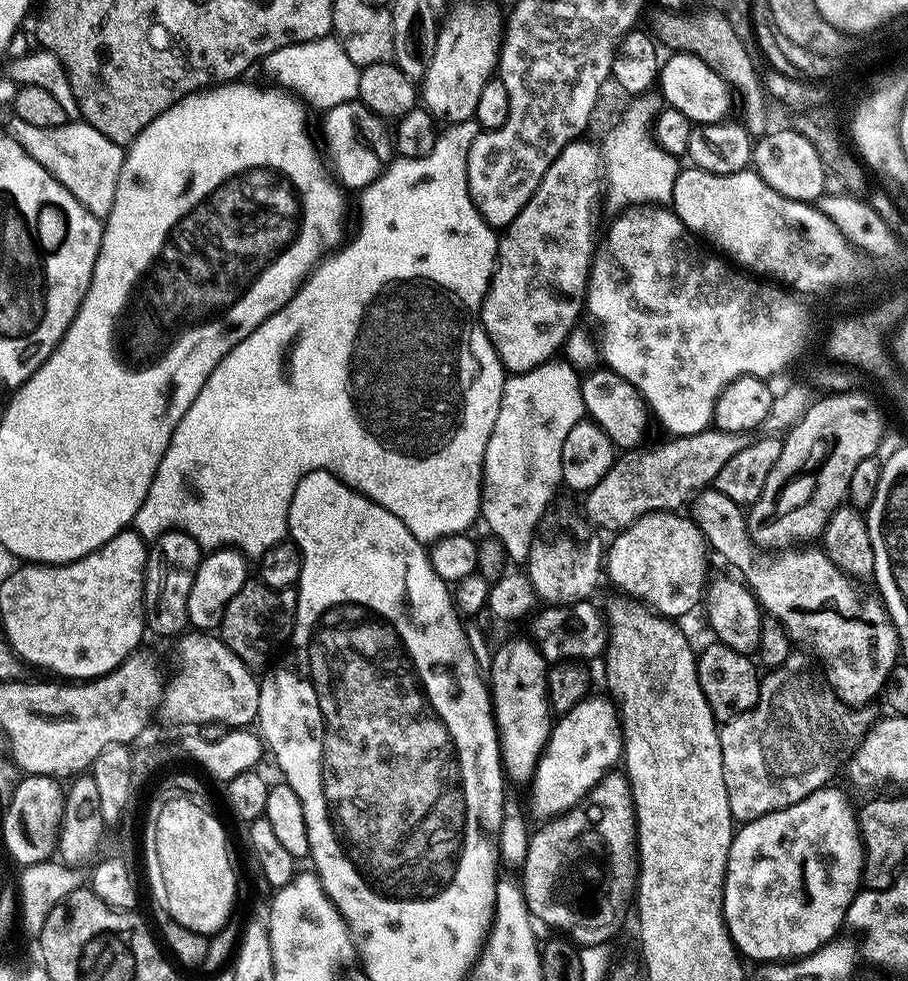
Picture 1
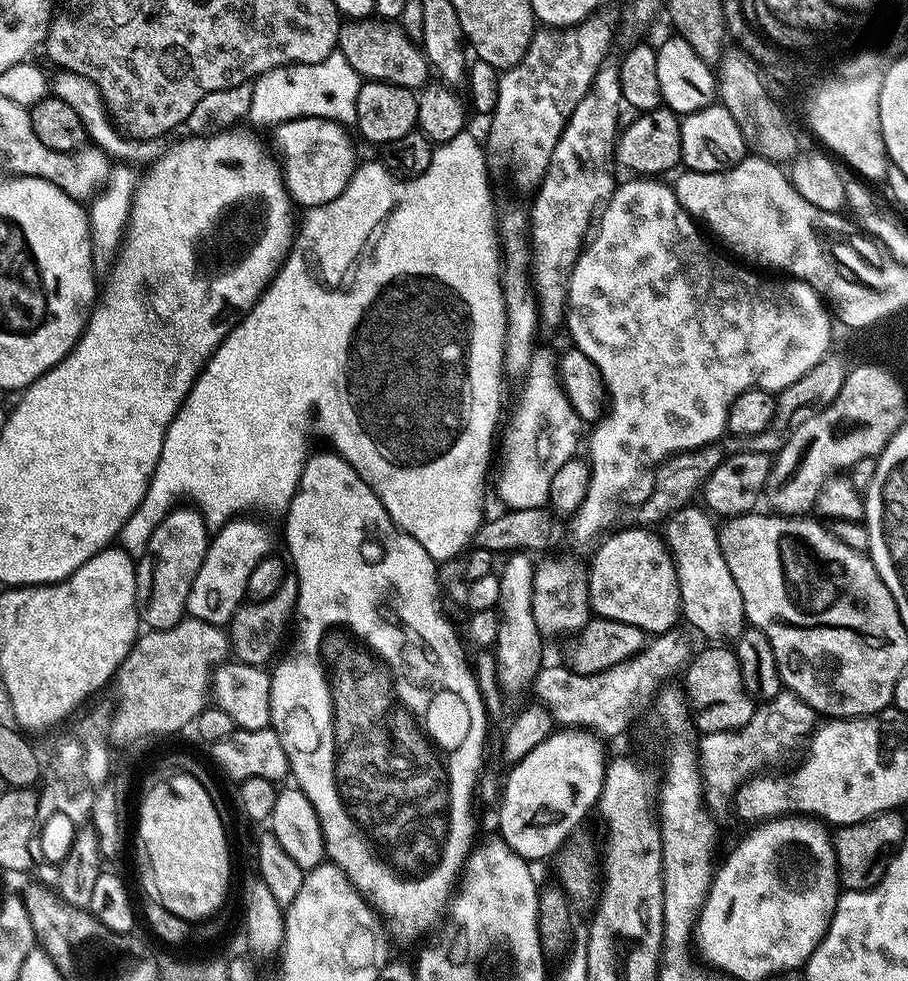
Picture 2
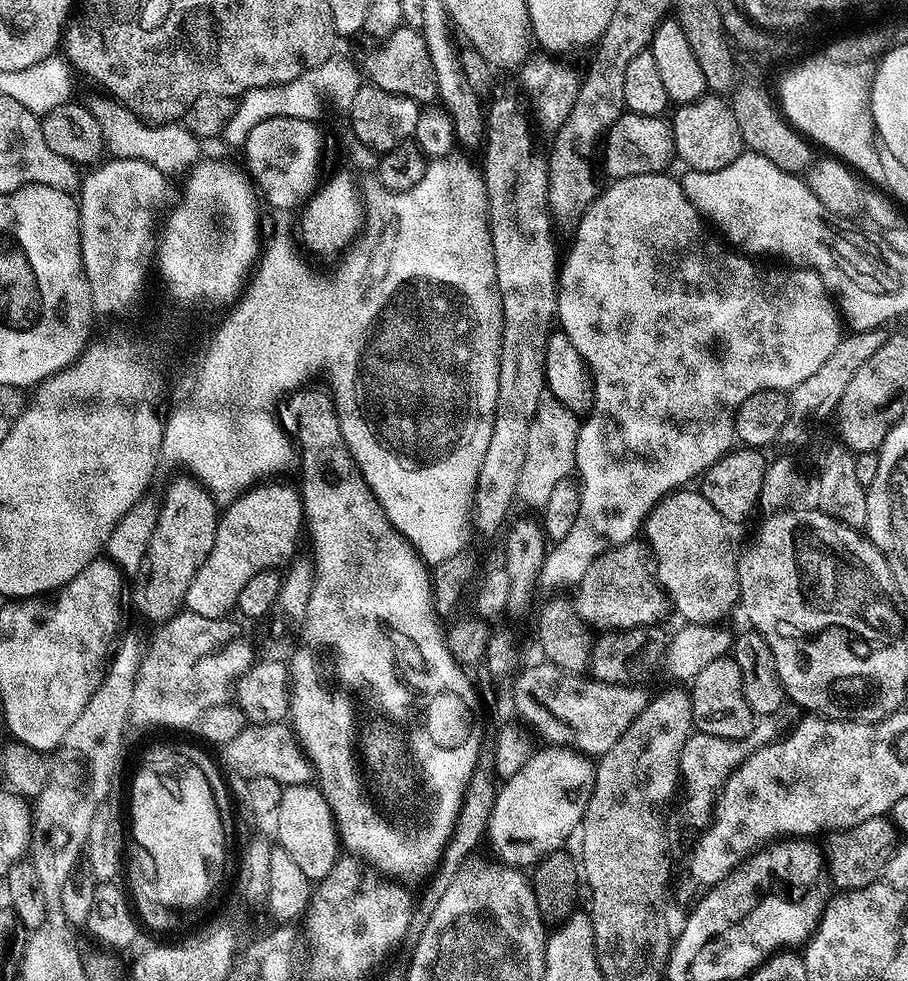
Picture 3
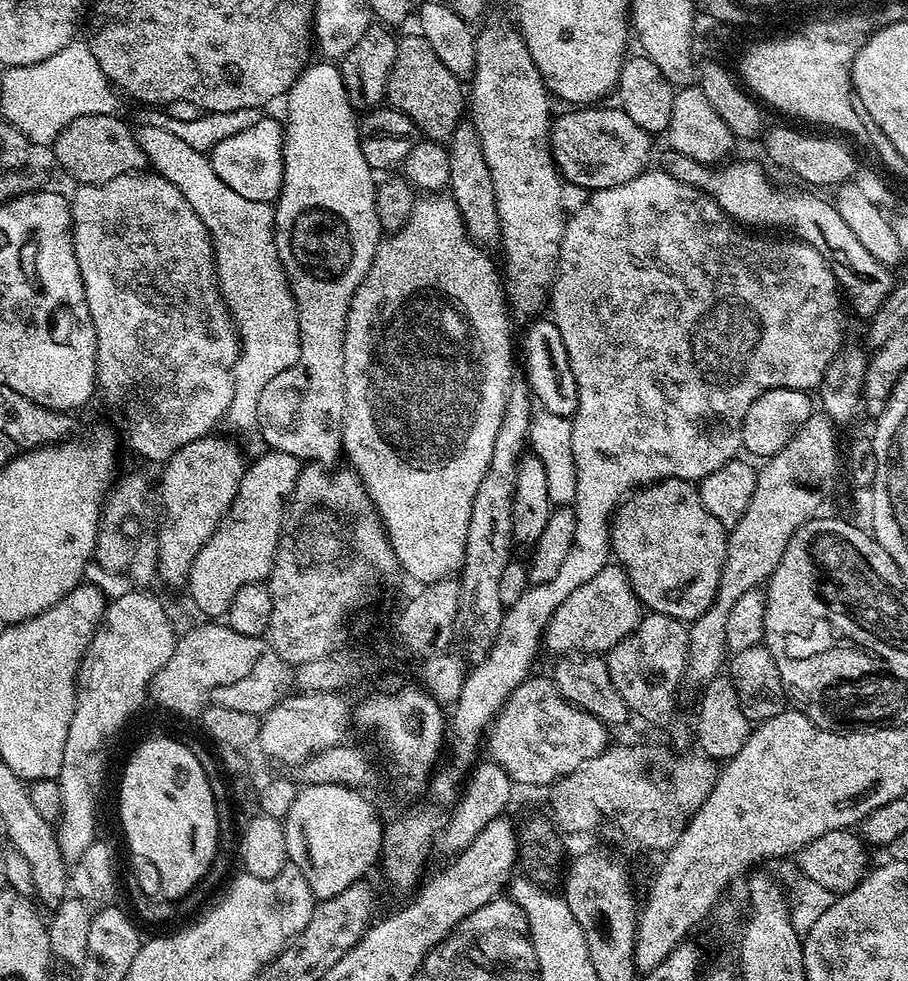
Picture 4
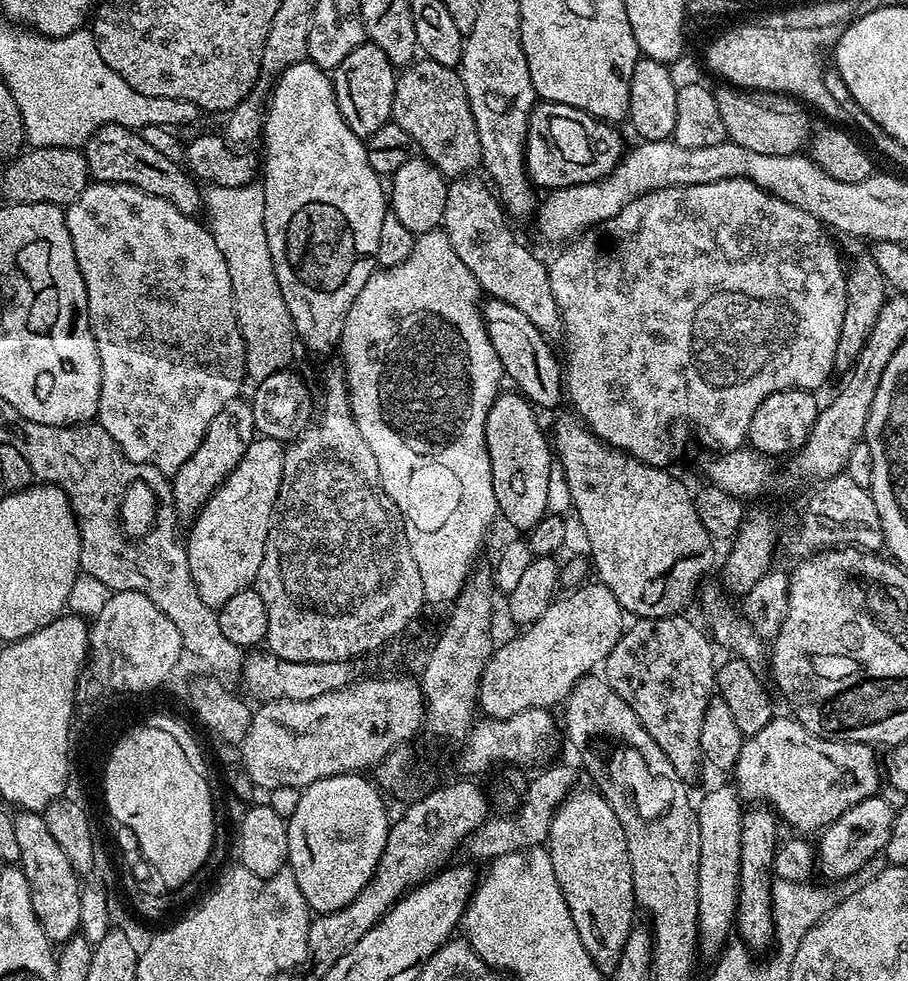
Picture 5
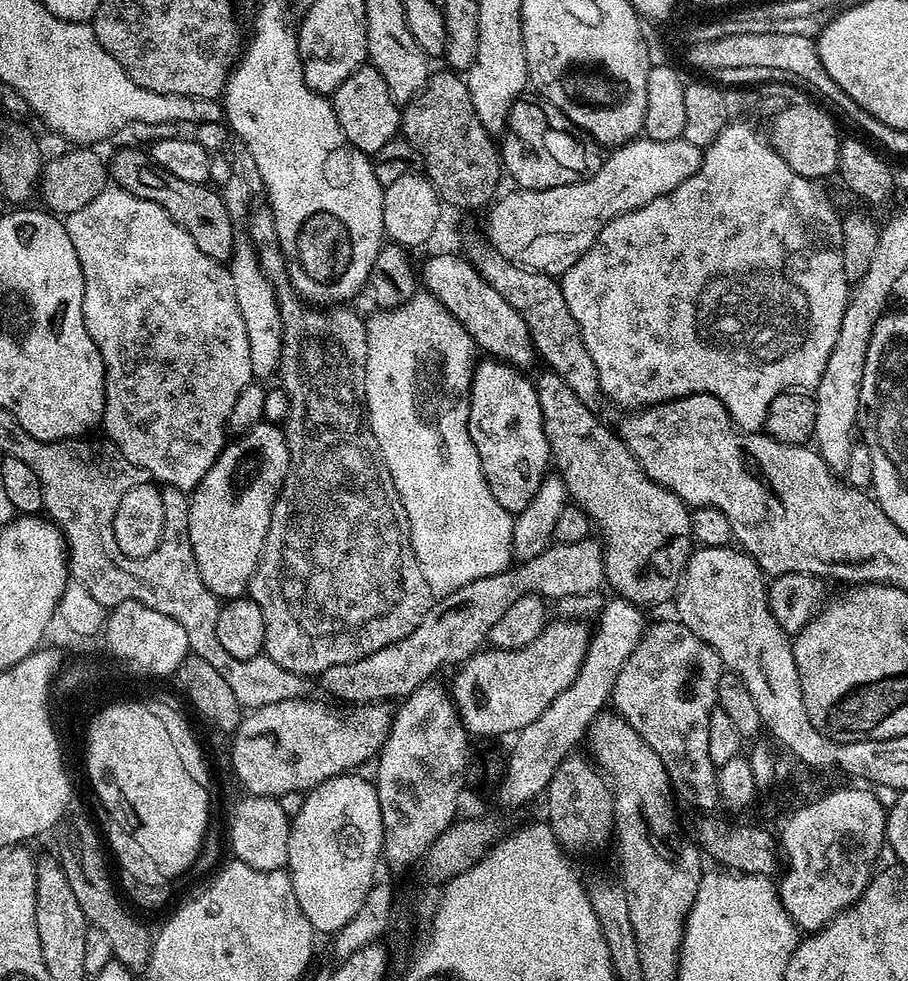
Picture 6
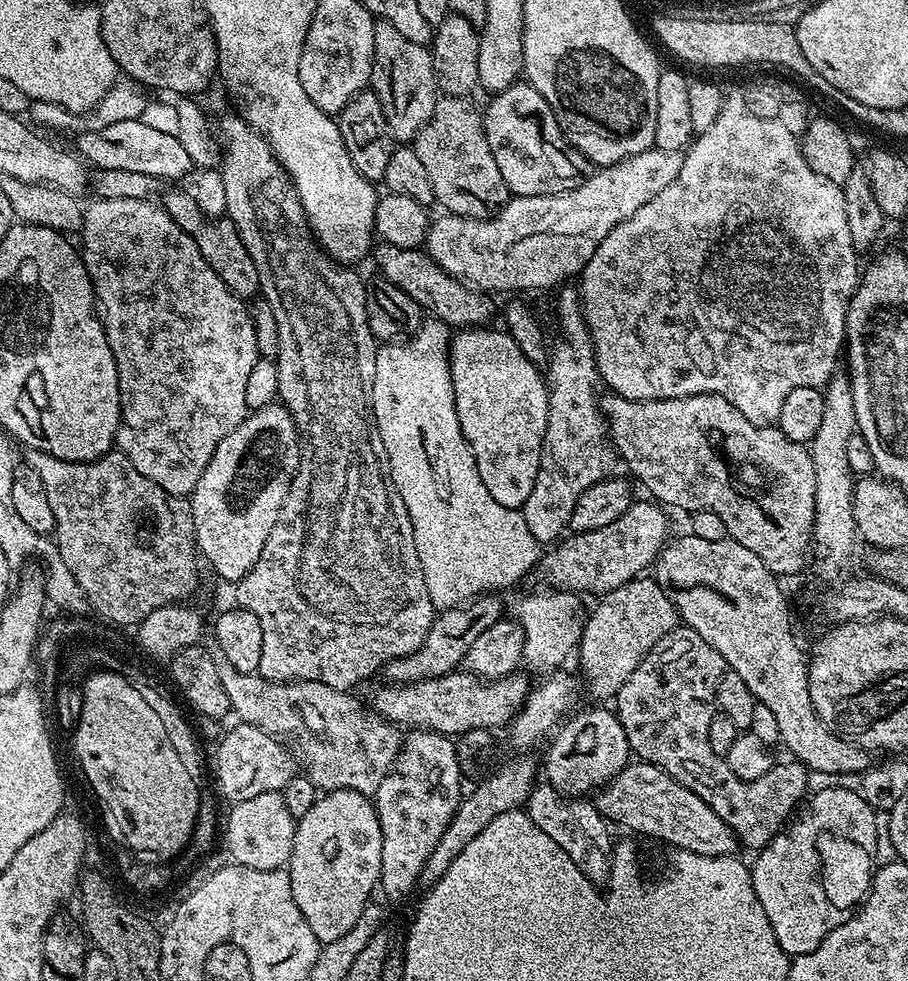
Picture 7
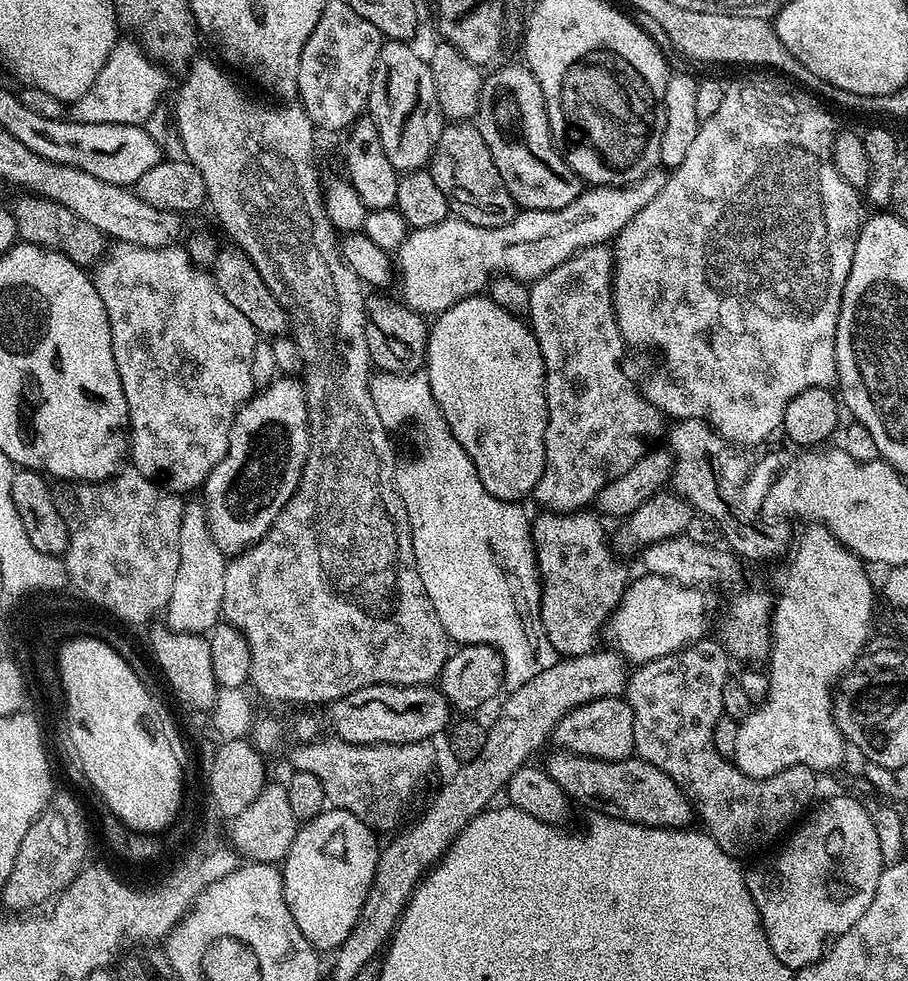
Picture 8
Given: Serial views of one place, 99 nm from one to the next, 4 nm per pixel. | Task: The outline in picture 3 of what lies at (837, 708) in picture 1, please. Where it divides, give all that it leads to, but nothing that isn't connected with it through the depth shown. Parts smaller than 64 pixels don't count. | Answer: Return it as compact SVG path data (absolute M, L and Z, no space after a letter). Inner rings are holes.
M783 715L761 716L753 723L750 734L744 740L727 740L714 738L714 734L693 731L686 738L680 751L680 777L684 796L684 816L696 827L703 829L709 823L712 805L716 803L716 796L720 787L728 780L728 775L749 756L764 744L770 744L785 731ZM784 728L784 729L783 729ZM781 731L781 732L780 732Z

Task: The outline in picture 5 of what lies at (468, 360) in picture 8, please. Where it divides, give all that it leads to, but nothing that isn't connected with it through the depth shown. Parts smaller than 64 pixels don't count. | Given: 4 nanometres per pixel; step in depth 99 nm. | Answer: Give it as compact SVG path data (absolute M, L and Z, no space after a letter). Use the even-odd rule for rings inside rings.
M512 390L501 391L486 414L486 450L490 454L490 470L494 482L494 498L501 517L504 516L516 528L530 530L548 512L546 494L550 487L550 470L554 466L554 452L549 437L536 421L537 409L523 396Z

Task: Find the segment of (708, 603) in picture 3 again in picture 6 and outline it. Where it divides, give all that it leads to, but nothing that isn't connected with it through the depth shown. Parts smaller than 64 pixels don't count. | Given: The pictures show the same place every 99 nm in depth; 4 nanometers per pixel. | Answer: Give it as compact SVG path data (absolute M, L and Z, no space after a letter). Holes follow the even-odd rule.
M541 372L534 383L550 460L563 477L569 497L591 516L601 532L607 585L637 606L673 599L694 551L689 507L647 476L622 438L609 425L607 428L593 409L582 406L578 394L558 374Z

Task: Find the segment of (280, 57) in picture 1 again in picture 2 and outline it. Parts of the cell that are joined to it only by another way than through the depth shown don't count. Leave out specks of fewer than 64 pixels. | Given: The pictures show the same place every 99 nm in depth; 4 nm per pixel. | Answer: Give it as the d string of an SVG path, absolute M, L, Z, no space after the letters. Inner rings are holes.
M339 50L322 58L322 62L282 64L255 77L247 119L256 124L277 126L287 120L313 116L352 126L356 123L356 103L361 83L362 78Z

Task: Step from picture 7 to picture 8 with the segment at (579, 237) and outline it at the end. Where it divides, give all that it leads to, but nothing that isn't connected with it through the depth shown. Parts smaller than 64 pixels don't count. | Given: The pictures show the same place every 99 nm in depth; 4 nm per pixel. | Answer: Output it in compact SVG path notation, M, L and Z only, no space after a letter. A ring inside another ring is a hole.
M657 170L632 184L592 186L562 210L526 208L517 211L506 226L497 228L474 226L459 218L449 218L438 226L413 228L394 253L399 299L414 312L439 314L459 300L481 295L494 276L513 276L525 282L542 278L583 248L615 241L626 222L658 195L665 179L665 173Z

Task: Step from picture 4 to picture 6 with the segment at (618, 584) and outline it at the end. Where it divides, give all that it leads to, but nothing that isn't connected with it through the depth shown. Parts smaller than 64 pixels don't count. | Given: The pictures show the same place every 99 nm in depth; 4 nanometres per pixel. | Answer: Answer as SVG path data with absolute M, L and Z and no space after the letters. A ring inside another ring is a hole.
M555 620L545 624L542 634L538 634L538 638L530 642L530 646L522 646L518 650L502 650L488 646L464 661L457 671L461 672L453 678L452 684L450 683L450 695L460 714L460 721L473 737L504 736L507 732L521 732L550 706L558 694L574 682L583 659L586 658L590 628L580 620Z

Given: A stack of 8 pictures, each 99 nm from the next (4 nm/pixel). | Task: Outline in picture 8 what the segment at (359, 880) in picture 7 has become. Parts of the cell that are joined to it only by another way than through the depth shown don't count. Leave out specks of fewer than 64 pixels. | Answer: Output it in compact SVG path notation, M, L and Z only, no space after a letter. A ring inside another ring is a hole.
M329 807L318 818L299 825L290 850L284 855L284 897L298 930L306 934L312 947L331 953L354 930L358 914L380 860L377 833L367 828L354 814Z

